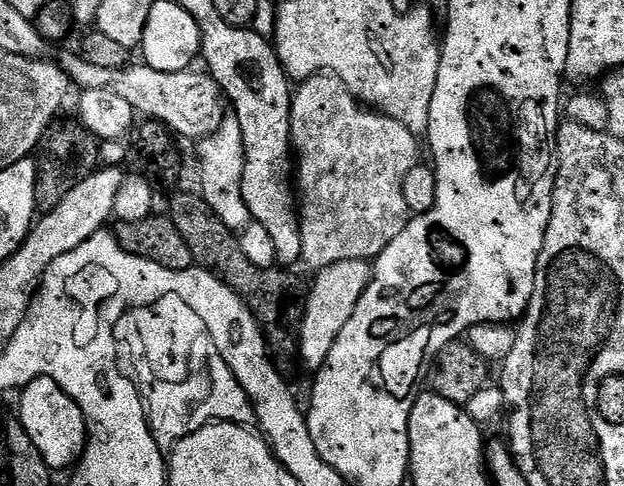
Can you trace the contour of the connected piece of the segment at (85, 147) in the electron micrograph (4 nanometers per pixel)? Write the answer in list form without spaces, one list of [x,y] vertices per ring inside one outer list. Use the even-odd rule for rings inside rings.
[[[77,119],[61,120],[46,127],[36,149],[38,173],[34,206],[42,214],[56,210],[56,206],[60,206],[60,201],[68,195],[68,190],[72,190],[72,186],[80,186],[84,178],[97,172],[100,167],[98,137],[92,135]]]

